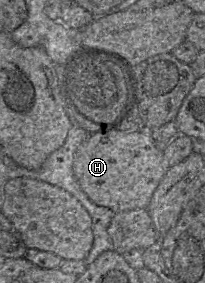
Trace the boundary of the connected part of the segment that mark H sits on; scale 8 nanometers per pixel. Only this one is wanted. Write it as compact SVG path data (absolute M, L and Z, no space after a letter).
M120 128L89 135L76 150L73 162L76 180L89 199L96 205L109 208L115 214L146 209L168 169L163 151L156 146L149 131L122 131Z

